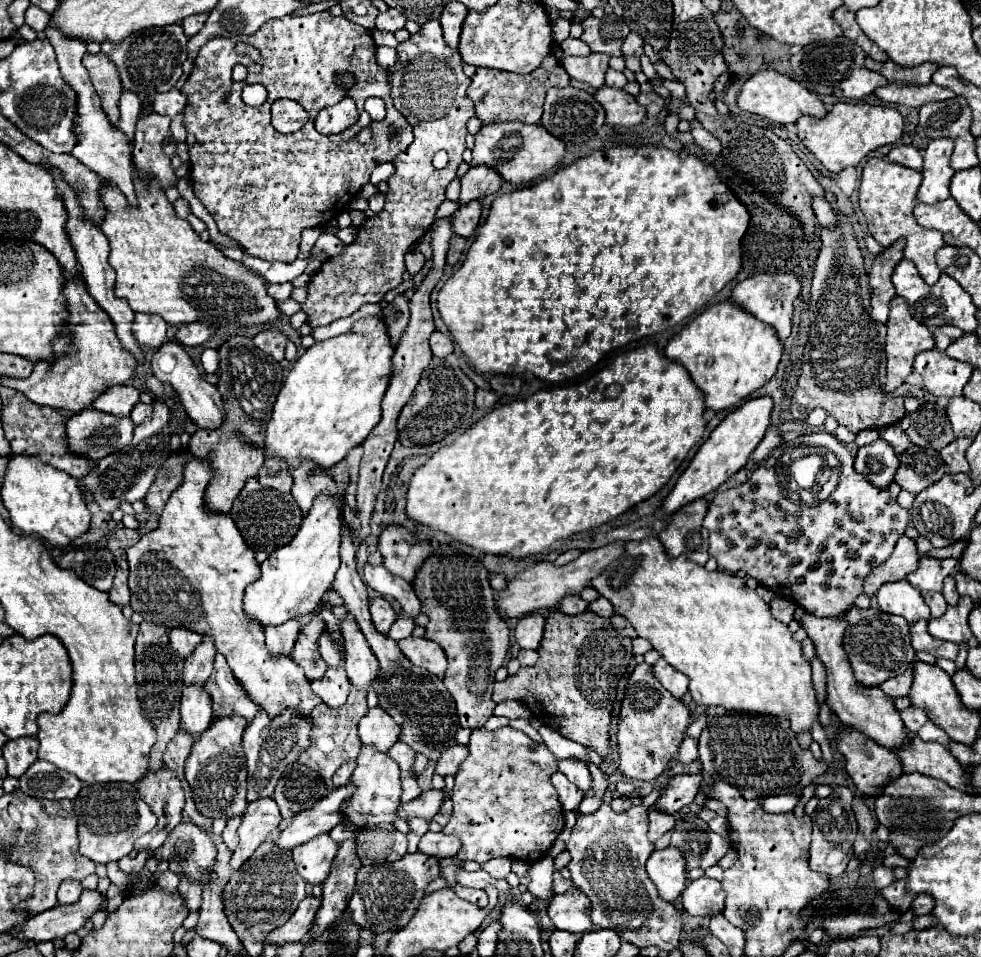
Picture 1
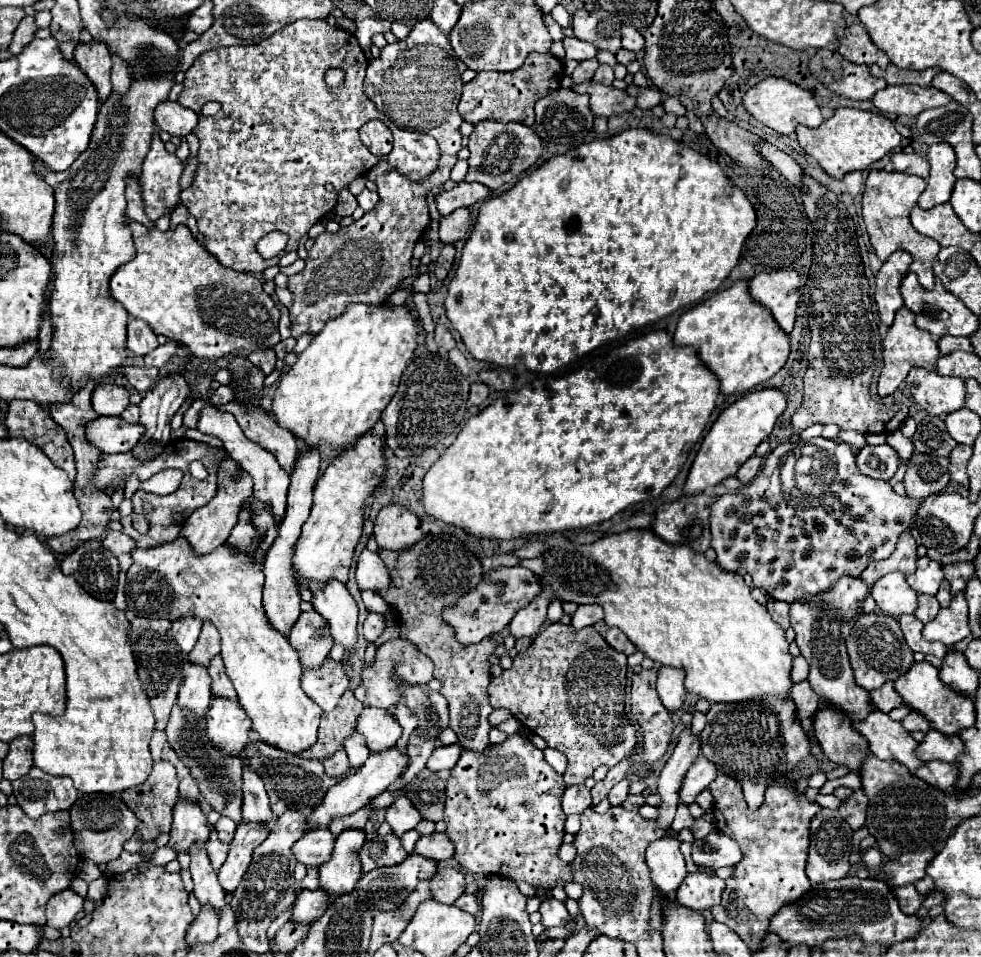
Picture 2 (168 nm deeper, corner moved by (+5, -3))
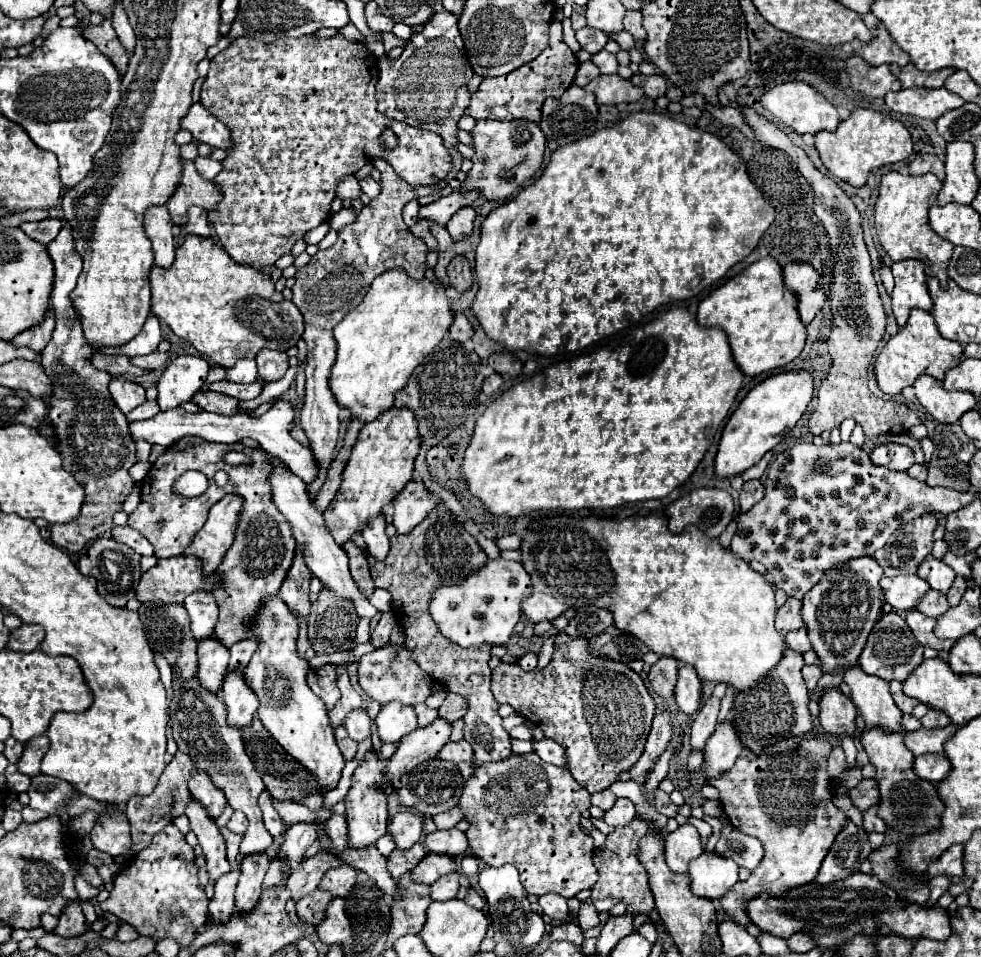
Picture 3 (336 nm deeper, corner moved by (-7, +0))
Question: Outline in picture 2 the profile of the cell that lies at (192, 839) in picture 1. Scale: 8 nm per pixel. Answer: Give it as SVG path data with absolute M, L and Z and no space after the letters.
M177 799L173 807L173 825L169 845L177 851L187 851L193 843L205 845L209 839L209 823L199 801Z

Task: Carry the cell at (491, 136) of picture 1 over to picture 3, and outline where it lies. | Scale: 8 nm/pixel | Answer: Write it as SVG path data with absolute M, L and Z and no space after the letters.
M479 120L471 130L475 156L473 168L467 174L467 180L461 184L461 190L481 190L487 200L501 200L519 190L531 176L535 176L543 164L545 156L545 134L535 122L527 120Z

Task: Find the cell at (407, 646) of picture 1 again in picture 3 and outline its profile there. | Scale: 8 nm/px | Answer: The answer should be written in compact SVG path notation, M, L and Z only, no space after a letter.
M387 644L359 658L359 684L365 694L371 700L377 700L379 704L401 702L405 706L417 706L425 702L425 698L431 694L433 680L429 674L423 674L421 666L417 666L415 658L411 658L411 652L405 646Z

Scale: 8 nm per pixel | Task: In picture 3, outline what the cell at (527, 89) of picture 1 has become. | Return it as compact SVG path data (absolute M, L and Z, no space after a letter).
M553 22L549 30L549 46L539 54L535 60L527 62L519 70L513 70L507 76L497 78L483 78L477 92L471 96L471 104L467 108L467 114L475 120L531 120L541 122L541 106L547 98L559 98L575 78L575 72L579 68L577 56L571 52L571 48L561 38L561 24Z

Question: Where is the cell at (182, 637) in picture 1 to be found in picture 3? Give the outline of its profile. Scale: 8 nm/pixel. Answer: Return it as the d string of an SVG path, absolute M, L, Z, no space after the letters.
M195 592L185 598L183 602L189 618L191 618L191 632L197 640L209 638L213 634L217 622L217 604L215 596L209 592Z

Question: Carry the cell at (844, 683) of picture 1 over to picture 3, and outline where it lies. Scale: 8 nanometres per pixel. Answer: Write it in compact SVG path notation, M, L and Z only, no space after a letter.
M861 556L823 574L823 578L805 594L801 616L823 672L841 672L843 668L839 662L847 662L847 668L857 664L871 628L881 618L881 606L885 604L879 584L881 578L883 570L877 560L871 556Z

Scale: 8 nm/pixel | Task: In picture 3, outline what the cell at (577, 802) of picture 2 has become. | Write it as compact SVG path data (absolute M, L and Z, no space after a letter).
M601 790L601 792L591 794L591 804L605 808L605 810L609 810L615 804L615 800L617 800L617 796L611 790Z

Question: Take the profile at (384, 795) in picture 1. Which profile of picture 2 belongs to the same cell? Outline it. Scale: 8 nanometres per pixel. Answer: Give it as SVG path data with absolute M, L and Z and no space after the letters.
M353 731L353 735L349 735L345 741L343 741L343 749L347 751L349 755L349 763L353 769L359 769L363 765L363 761L371 755L371 751L367 749L365 741L363 741L363 735Z

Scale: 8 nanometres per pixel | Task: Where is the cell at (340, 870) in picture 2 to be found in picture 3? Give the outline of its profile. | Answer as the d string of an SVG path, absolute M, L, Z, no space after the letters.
M373 750L367 754L365 762L355 770L353 774L353 784L349 794L345 796L345 818L349 826L349 836L347 836L347 846L375 846L377 840L387 832L387 796L383 790L377 790L377 786L383 782L383 772L379 770L377 758Z

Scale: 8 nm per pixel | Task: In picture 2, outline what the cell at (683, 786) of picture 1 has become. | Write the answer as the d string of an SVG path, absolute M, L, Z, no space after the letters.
M699 755L695 759L695 765L689 767L683 785L681 785L681 801L683 803L693 803L695 797L707 789L707 785L717 777L717 767L713 765L713 761L705 759L703 755Z

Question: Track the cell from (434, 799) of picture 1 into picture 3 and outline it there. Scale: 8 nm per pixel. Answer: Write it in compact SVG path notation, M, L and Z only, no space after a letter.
M411 810L407 812L397 812L391 818L391 826L387 826L387 832L395 838L395 844L403 850L411 848L415 842L421 838L421 826L425 822L423 814L413 814Z

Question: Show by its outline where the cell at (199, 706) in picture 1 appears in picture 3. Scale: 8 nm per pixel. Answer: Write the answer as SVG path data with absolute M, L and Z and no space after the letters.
M215 636L205 638L203 642L199 642L197 648L197 656L199 656L199 668L197 668L197 680L201 682L201 686L211 692L217 694L221 690L223 678L227 674L227 664L229 664L229 650L225 646L221 646Z

